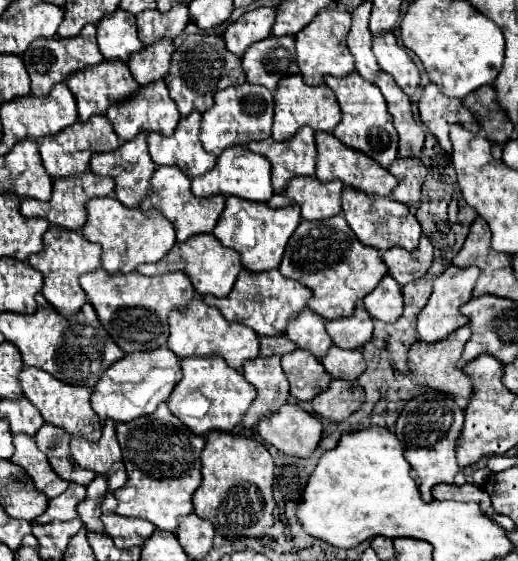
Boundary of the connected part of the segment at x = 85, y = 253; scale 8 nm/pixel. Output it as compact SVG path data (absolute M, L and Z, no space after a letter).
M50 226L44 234L44 250L30 256L28 264L42 272L44 276L44 298L62 314L62 316L74 316L74 312L82 310L82 304L86 304L86 294L78 284L78 278L86 272L94 272L100 268L100 248L98 244L88 242L80 232L70 232L66 228L54 228Z

